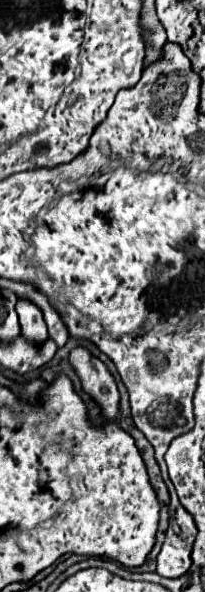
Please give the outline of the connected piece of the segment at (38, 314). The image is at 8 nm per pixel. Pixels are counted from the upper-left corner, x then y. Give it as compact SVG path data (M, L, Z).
M19 299L17 315L21 323L21 335L25 335L27 339L47 339L47 325L43 319L43 311L35 303Z

